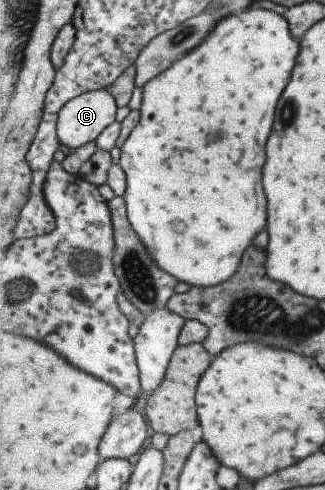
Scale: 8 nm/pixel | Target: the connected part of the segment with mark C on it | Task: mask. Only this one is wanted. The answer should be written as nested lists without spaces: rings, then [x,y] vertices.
[[[109,88],[76,96],[60,110],[57,134],[67,148],[95,141],[117,118],[117,101]]]

